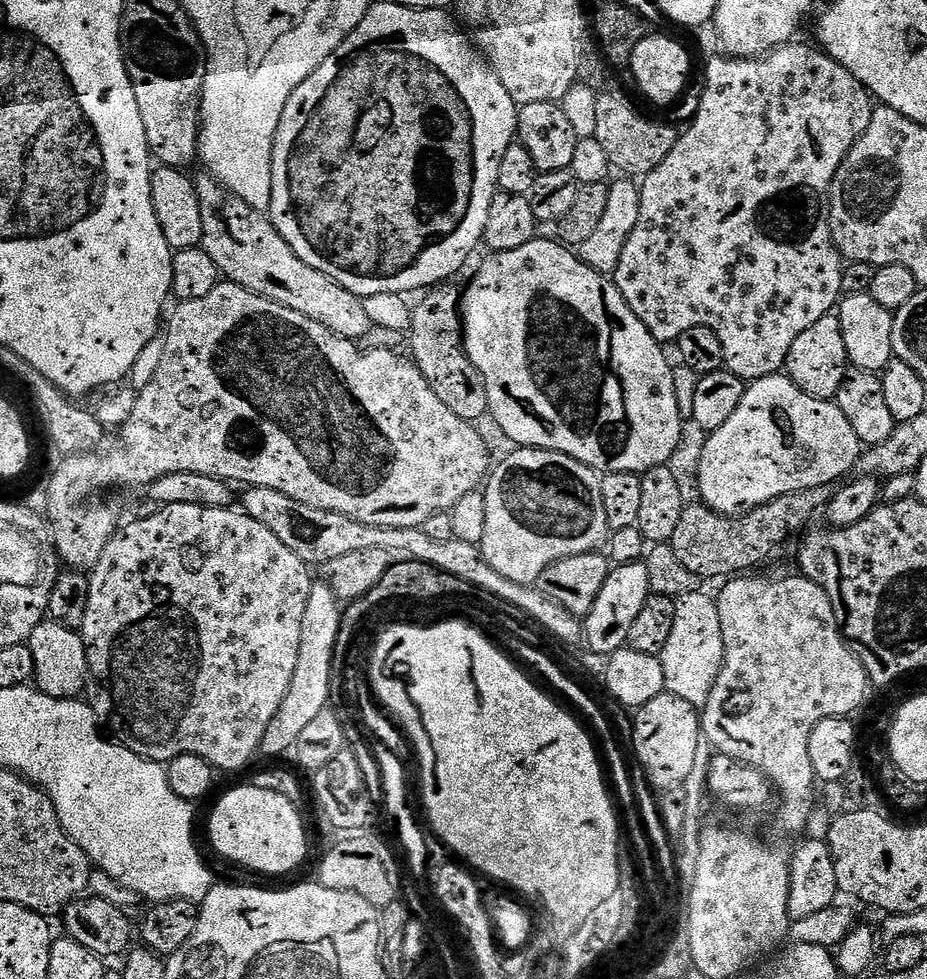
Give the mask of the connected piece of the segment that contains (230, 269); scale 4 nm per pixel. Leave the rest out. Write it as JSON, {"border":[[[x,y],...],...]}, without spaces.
{"border":[[[215,186],[204,195],[201,195],[202,206],[202,250],[218,266],[221,275],[231,284],[242,286],[248,292],[256,293],[267,300],[276,301],[296,313],[305,314],[311,321],[318,322],[330,330],[335,336],[341,336],[344,340],[362,342],[363,339],[375,329],[375,325],[368,316],[364,306],[364,300],[350,291],[346,291],[340,283],[334,282],[328,275],[322,274],[320,270],[314,270],[302,262],[289,244],[277,232],[271,219],[265,213],[259,212],[257,208],[251,208],[242,198],[229,192],[223,186]]]}

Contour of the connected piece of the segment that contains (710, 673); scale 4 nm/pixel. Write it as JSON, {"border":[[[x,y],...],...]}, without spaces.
{"border":[[[703,591],[686,594],[676,600],[676,617],[674,630],[670,630],[670,642],[664,647],[662,659],[664,662],[664,687],[675,699],[685,700],[693,708],[703,709],[704,703],[716,685],[716,679],[724,668],[724,639],[722,638],[722,622],[718,618],[715,599],[704,596]]]}

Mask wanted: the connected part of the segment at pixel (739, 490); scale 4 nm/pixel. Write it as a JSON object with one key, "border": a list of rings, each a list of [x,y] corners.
{"border":[[[784,374],[751,381],[745,387],[744,397],[734,414],[706,440],[700,452],[700,469],[696,472],[700,479],[699,499],[723,517],[735,518],[741,514],[752,514],[752,511],[755,513],[764,504],[784,495],[843,481],[843,476],[859,462],[862,450],[854,426],[836,402],[806,394]]]}

